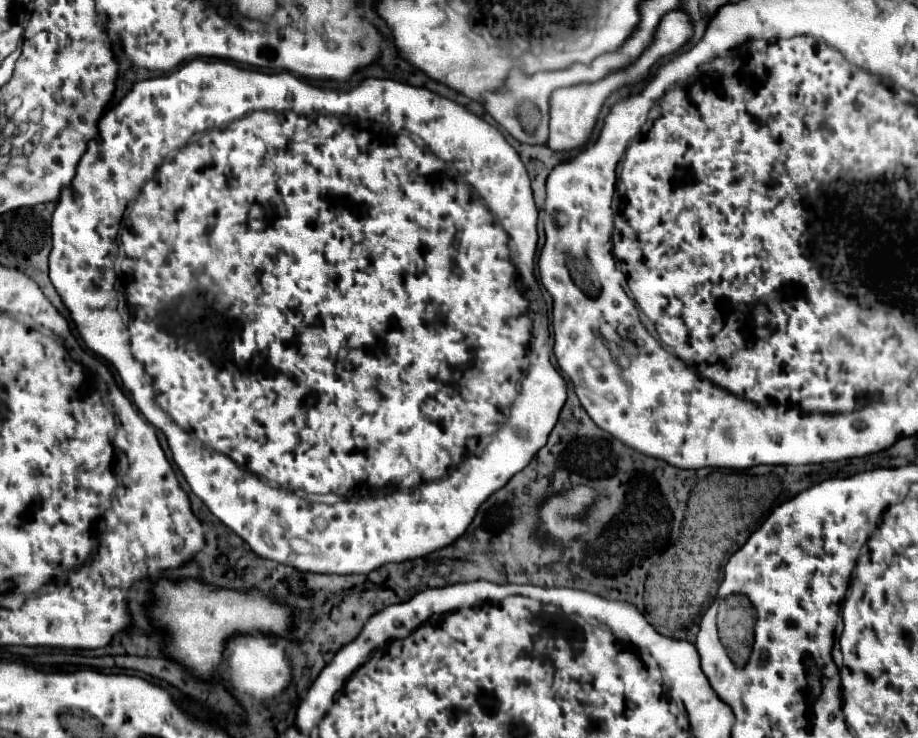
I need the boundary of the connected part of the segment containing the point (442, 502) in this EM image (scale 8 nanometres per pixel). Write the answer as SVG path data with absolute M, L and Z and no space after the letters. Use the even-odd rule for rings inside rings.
M200 58L185 63L175 73L139 81L115 107L111 107L99 119L99 133L95 139L89 141L87 151L77 167L75 179L69 187L61 191L51 221L51 283L61 295L65 307L71 311L71 317L85 345L93 353L105 357L119 371L121 381L131 393L137 409L157 430L165 433L168 445L173 451L173 459L185 475L191 491L209 507L209 511L217 519L221 519L229 529L233 529L241 539L245 539L259 557L291 565L299 571L321 575L363 575L371 573L373 569L379 569L381 565L425 557L437 549L455 543L467 531L479 505L485 503L497 489L501 489L515 473L525 469L533 455L545 445L567 399L565 379L561 377L559 370L553 369L550 361L552 347L548 318L543 318L547 317L544 312L531 310L531 303L523 297L515 277L516 267L523 286L530 288L531 284L533 286L537 283L533 262L537 249L537 207L533 203L527 169L521 163L517 151L493 125L489 125L487 121L483 121L481 117L473 115L471 111L447 97L393 79L375 79L375 83L377 85L369 85L365 79L355 89L325 89L285 71L267 75L259 71L241 69L229 61L208 62ZM153 89L157 129L153 129ZM325 113L336 116L351 115L357 117L357 121L369 119L387 125L393 133L419 135L437 157L429 151L419 149L405 135L391 137L389 133L377 131L375 139L371 133L355 125L351 117L331 117ZM481 197L487 201L485 205L493 209L493 215L497 217L497 221L501 221L501 225L495 223L495 217L483 205ZM117 233L119 253L125 253L125 257L135 261L129 267L123 265L119 259L115 261ZM491 433L495 435L491 437L491 443L483 449L483 453L465 453L471 443Z

